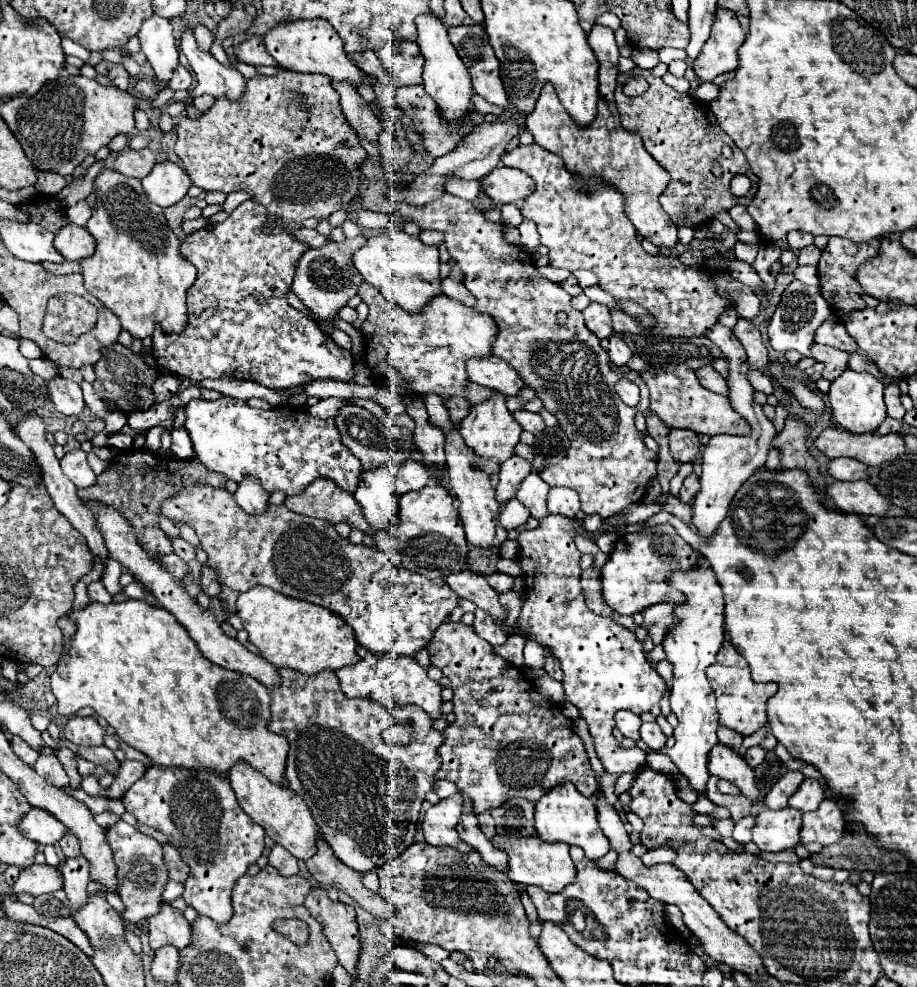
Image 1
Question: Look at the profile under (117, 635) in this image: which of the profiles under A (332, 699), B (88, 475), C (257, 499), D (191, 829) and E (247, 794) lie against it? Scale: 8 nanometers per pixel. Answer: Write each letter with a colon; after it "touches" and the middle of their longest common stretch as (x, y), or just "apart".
A: touches (277, 733)
B: apart
C: apart
D: touches (191, 768)
E: touches (256, 769)

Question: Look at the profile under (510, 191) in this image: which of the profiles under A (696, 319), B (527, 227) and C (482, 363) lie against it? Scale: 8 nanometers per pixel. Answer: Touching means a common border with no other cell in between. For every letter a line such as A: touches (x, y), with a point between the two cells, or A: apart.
A: touches (523, 172)
B: apart
C: apart

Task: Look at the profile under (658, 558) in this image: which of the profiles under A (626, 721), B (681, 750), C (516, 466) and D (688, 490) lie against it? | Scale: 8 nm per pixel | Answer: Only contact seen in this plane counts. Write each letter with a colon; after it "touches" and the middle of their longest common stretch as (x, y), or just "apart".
A: apart
B: touches (676, 588)
C: apart
D: apart

